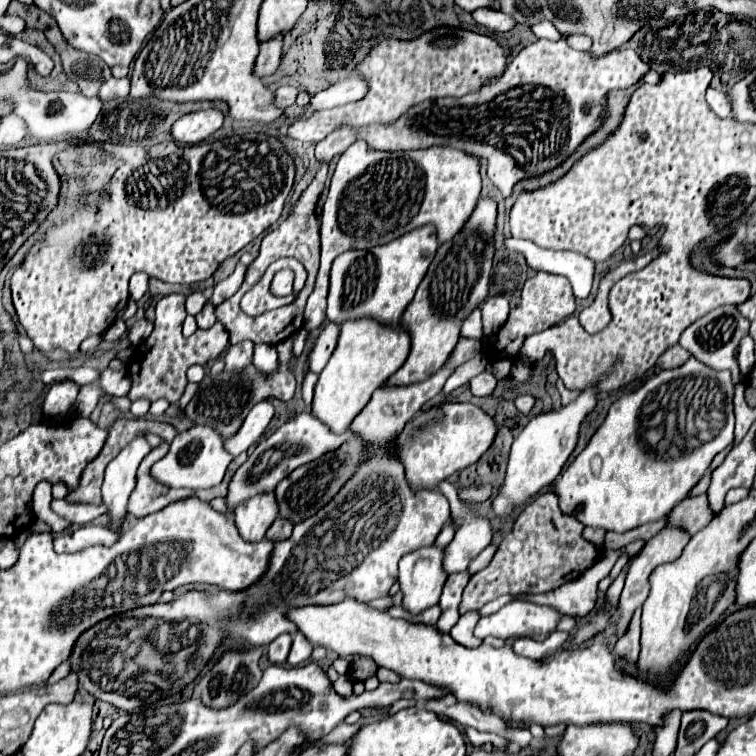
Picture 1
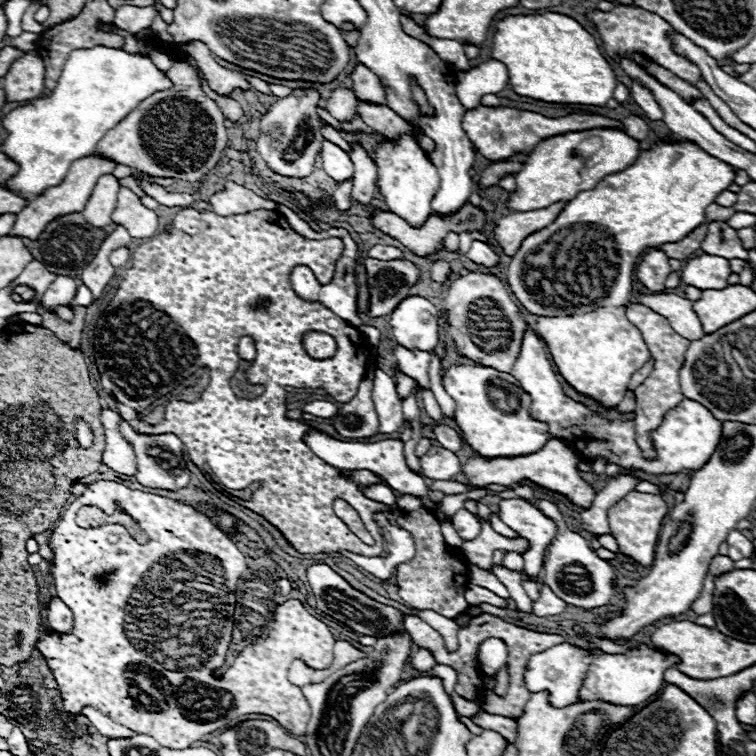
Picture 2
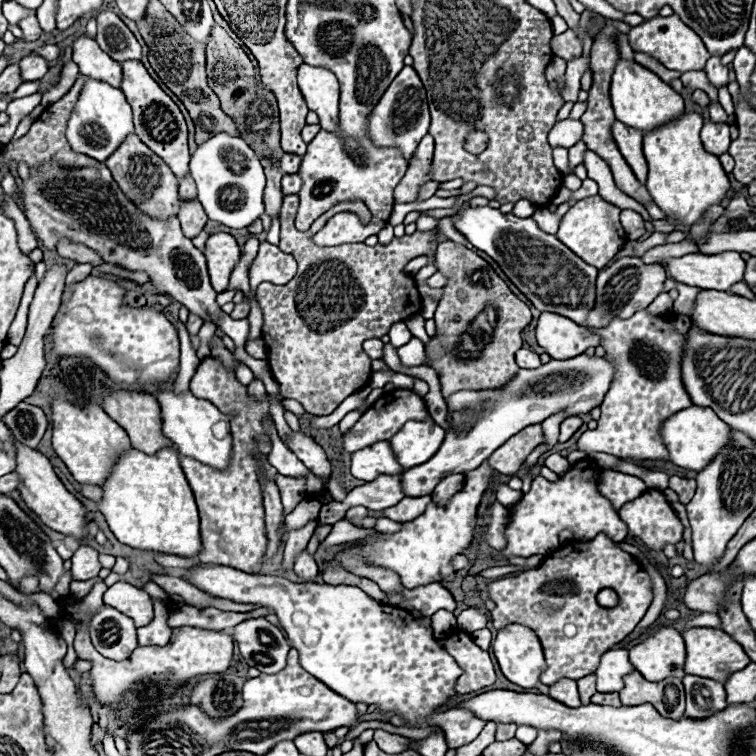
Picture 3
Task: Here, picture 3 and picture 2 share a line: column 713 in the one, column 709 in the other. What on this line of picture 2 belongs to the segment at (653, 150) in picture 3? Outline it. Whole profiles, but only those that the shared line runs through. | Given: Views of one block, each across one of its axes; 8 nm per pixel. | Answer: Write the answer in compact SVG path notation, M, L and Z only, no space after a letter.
M656 140L650 150L644 150L630 168L606 176L592 190L580 192L576 198L568 200L568 206L560 212L560 218L556 218L552 226L530 234L508 264L508 286L520 304L538 316L582 314L600 306L628 304L634 268L644 250L666 242L678 242L694 228L704 224L706 208L720 192L728 190L734 178L736 168L712 158L690 140Z

